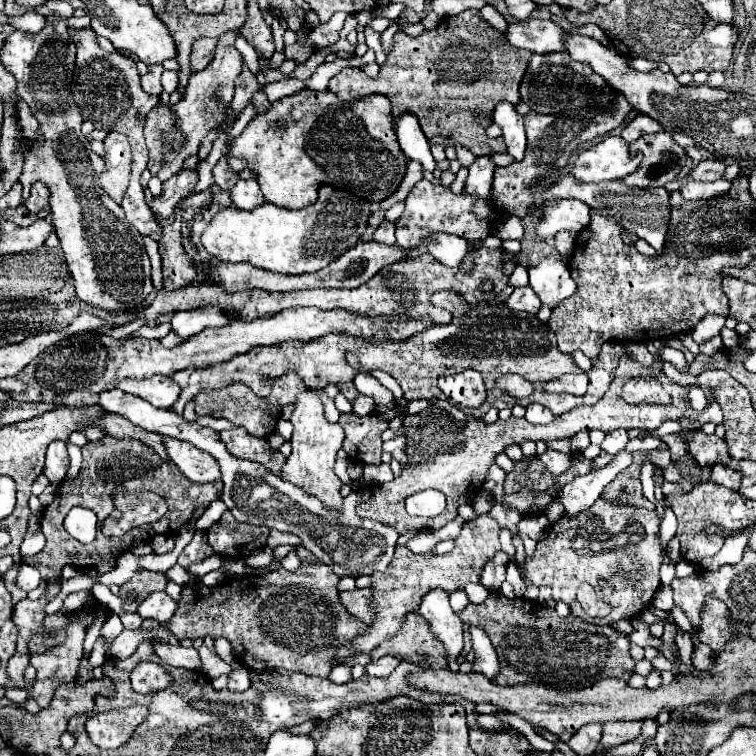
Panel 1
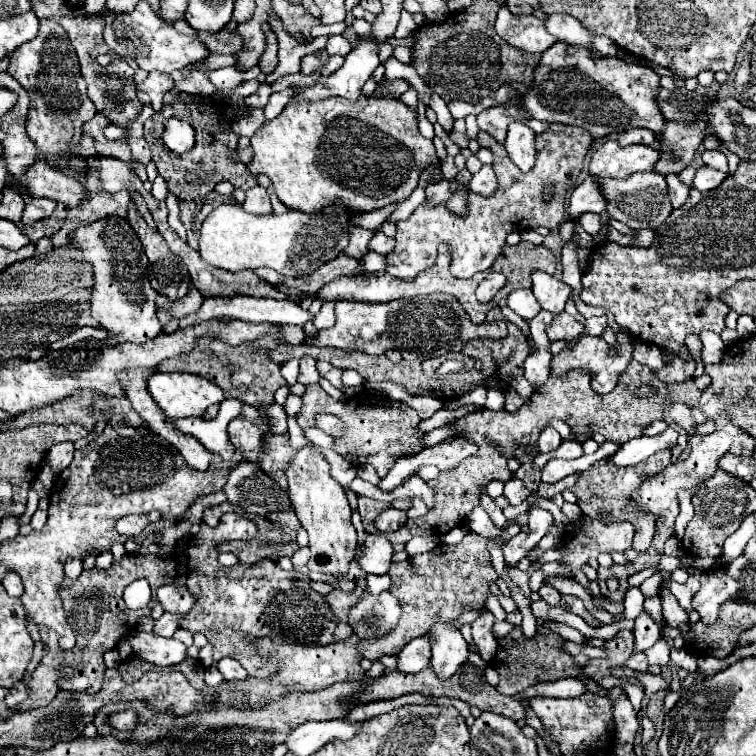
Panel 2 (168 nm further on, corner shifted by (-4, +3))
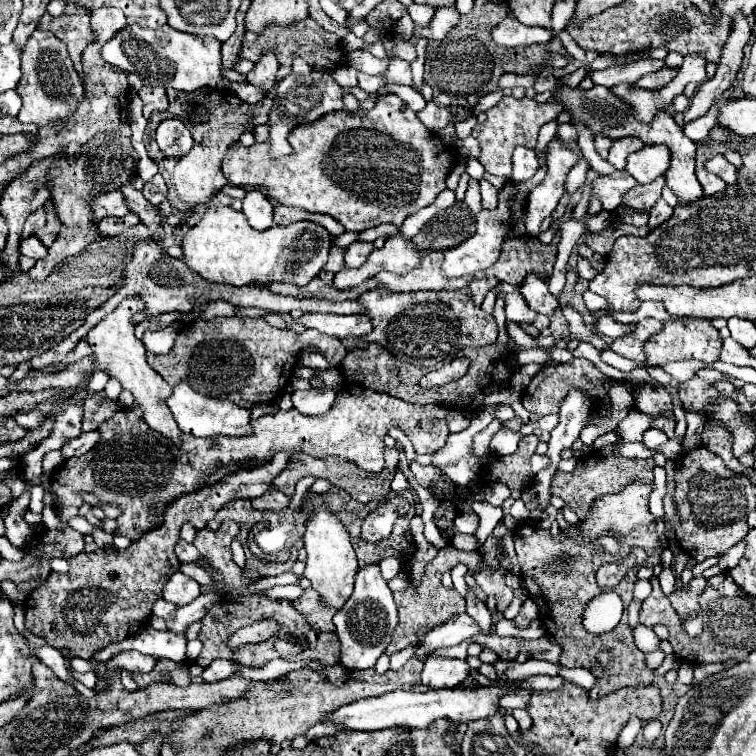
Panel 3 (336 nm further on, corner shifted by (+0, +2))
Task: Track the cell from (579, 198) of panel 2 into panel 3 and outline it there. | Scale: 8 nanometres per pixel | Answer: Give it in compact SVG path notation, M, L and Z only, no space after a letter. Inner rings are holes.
M615 171L611 175L601 175L593 181L593 191L591 197L597 197L603 203L605 211L615 211L621 205L621 197L625 191L635 187L637 183L633 181L631 175Z

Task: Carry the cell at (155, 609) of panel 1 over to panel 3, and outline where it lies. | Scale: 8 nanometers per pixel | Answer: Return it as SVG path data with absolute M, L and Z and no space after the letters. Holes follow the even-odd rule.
M177 571L175 575L169 577L169 581L165 583L163 589L163 599L173 603L173 605L187 605L193 599L197 599L201 595L199 591L199 583L189 579L187 575L183 575L181 571Z

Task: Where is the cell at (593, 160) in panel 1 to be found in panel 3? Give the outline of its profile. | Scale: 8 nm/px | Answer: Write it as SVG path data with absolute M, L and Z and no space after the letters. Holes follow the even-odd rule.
M647 145L627 157L625 173L629 173L637 183L649 183L669 169L669 149L665 145Z

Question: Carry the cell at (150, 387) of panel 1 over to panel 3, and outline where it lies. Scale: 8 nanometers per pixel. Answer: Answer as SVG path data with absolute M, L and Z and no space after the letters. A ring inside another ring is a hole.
M177 383L173 387L173 393L165 399L167 407L171 409L179 429L183 433L195 435L195 437L213 437L213 435L245 435L251 429L249 409L233 405L229 399L217 399L209 395L197 393L189 383Z

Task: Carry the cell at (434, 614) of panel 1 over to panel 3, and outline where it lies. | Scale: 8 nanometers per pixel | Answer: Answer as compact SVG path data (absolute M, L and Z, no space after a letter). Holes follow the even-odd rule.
M431 655L425 659L425 669L421 671L421 681L429 687L457 687L469 673L465 659Z

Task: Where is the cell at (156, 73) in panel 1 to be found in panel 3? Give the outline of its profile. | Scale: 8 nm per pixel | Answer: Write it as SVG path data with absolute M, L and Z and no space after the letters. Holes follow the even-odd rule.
M143 85L139 91L139 97L143 101L143 115L145 119L153 113L153 111L165 111L167 109L167 95L163 87L151 87L151 85Z

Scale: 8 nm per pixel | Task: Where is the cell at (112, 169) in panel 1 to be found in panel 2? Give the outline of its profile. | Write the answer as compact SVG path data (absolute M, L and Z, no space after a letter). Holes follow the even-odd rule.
M91 160L93 170L91 178L85 182L85 186L89 186L89 200L83 202L77 208L71 208L63 228L51 236L51 246L53 248L61 248L67 246L69 240L69 232L75 232L79 226L85 224L93 224L97 220L115 216L115 218L125 218L127 216L127 206L129 206L129 192L123 190L119 194L109 194L105 190L99 190L99 186L95 186L99 182L99 174L97 174L97 160Z

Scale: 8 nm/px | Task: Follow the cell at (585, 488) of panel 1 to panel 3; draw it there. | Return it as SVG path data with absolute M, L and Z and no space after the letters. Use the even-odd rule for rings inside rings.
M649 429L649 431L643 435L643 443L645 443L645 447L649 447L649 449L657 449L659 445L667 443L667 435L665 435L661 429Z

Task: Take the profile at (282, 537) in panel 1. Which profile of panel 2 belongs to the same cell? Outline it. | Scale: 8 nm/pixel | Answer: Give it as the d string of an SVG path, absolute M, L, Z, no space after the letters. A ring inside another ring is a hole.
M293 510L291 512L277 512L275 516L273 513L268 515L271 522L279 522L281 525L288 526L292 530L298 531L301 528L301 524Z

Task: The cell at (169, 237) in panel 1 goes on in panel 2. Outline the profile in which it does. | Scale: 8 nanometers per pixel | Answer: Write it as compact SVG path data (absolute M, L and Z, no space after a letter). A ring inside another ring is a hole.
M193 288L185 298L177 300L177 302L169 302L165 296L159 296L157 302L155 302L157 308L159 308L159 310L167 310L167 312L171 314L169 324L165 324L163 330L175 330L175 328L179 328L179 320L181 320L183 316L191 314L191 312L197 312L197 308L199 308L199 304L201 304L203 300L205 300L205 298L203 298L201 292L195 290L195 288Z

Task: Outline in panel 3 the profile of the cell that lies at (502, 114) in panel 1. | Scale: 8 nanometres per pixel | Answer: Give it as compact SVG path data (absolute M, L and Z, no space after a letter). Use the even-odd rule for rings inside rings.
M517 145L513 149L513 175L511 175L513 181L531 179L535 175L537 167L539 167L539 163L537 163L537 155L533 149L523 147L523 145Z

